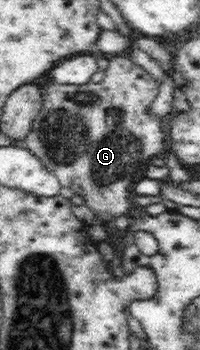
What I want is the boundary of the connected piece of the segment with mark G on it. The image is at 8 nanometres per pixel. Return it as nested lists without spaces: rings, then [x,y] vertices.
[[[122,55],[109,59],[100,83],[64,85],[49,79],[38,86],[42,105],[30,133],[23,139],[26,148],[44,163],[62,187],[81,195],[90,209],[98,211],[96,215],[100,219],[112,223],[118,215],[128,216],[128,211],[132,211],[132,201],[128,197],[132,181],[138,178],[146,161],[168,151],[168,137],[162,131],[162,121],[148,113],[148,107],[157,95],[157,84],[144,68],[134,65],[128,55]]]

